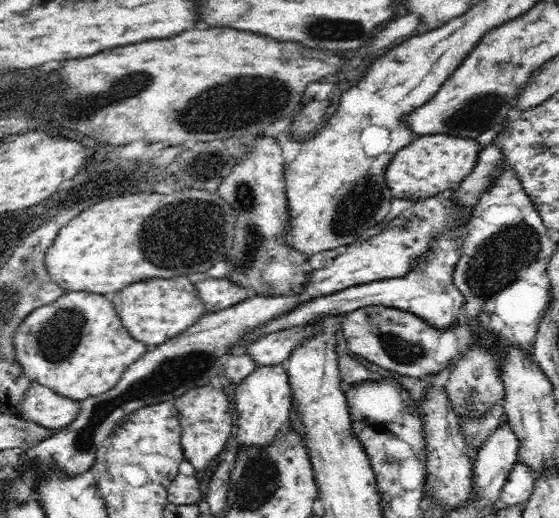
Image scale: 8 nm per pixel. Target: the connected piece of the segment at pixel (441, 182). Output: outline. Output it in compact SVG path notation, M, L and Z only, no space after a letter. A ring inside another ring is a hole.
M426 135L412 141L408 147L400 149L400 153L392 157L392 165L388 165L388 187L394 198L406 199L410 202L426 199L446 191L456 189L468 173L472 173L482 147L476 140L452 135Z

